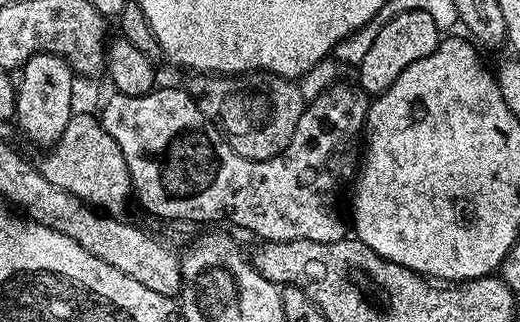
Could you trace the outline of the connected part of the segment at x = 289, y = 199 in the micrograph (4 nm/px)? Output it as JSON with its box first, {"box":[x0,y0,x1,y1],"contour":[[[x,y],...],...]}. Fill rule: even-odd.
{"box":[99,83,370,243],"contour":[[[336,83],[316,96],[306,104],[303,115],[299,115],[299,127],[295,127],[295,135],[291,143],[284,149],[278,157],[272,157],[266,161],[252,161],[243,155],[239,155],[229,146],[229,141],[224,133],[217,128],[214,122],[210,121],[203,111],[199,111],[197,102],[193,100],[184,88],[181,89],[161,89],[154,88],[153,92],[147,95],[123,95],[114,92],[113,98],[106,100],[99,109],[99,120],[101,125],[119,143],[119,151],[123,151],[123,159],[127,159],[127,171],[133,180],[133,193],[141,200],[141,205],[149,213],[154,213],[157,217],[170,217],[173,221],[230,221],[233,225],[238,225],[241,229],[246,229],[249,233],[261,237],[262,242],[266,241],[314,241],[315,243],[331,243],[332,241],[343,241],[347,237],[347,217],[341,214],[341,176],[345,169],[356,170],[359,165],[359,150],[363,145],[363,134],[365,131],[365,116],[369,110],[370,98],[364,89],[356,84],[343,85]]]}

